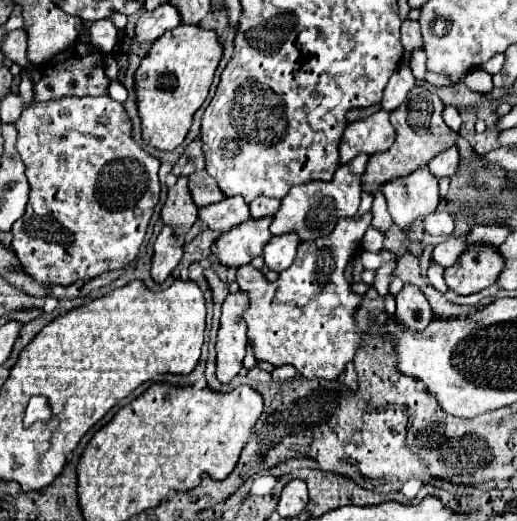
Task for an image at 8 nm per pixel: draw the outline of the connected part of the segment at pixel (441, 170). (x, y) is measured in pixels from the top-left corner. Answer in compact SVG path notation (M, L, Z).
M453 147L445 153L439 153L427 167L429 167L431 175L435 175L437 179L443 179L443 177L451 179L457 171L457 165L459 165L459 151Z

